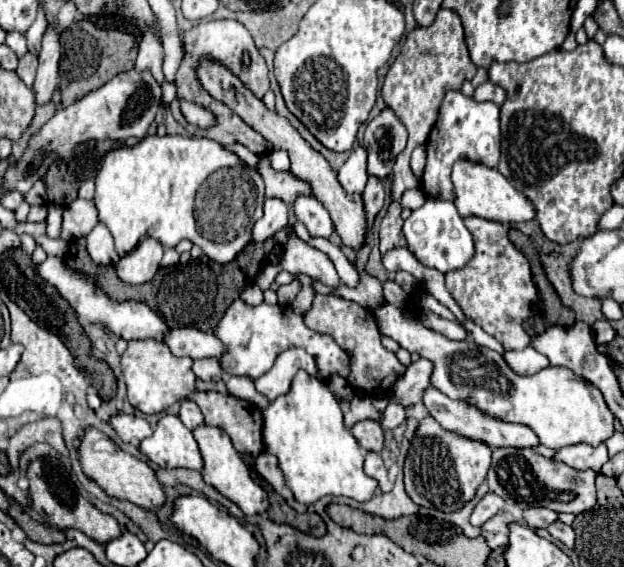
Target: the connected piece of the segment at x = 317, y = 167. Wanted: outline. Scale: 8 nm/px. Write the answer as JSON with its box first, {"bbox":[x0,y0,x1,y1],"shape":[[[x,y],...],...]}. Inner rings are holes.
{"bbox":[196,60,366,250],"shape":[[[204,60],[204,64],[200,64],[200,68],[196,70],[200,76],[200,82],[204,84],[204,88],[220,102],[224,102],[228,108],[232,108],[248,126],[252,126],[256,132],[260,132],[268,142],[274,144],[274,150],[286,150],[292,162],[292,172],[310,184],[312,188],[312,196],[318,198],[324,208],[330,212],[330,218],[334,222],[334,230],[340,236],[344,246],[350,246],[354,250],[360,250],[366,238],[366,212],[364,212],[364,204],[362,204],[362,196],[350,196],[348,192],[344,192],[344,188],[340,186],[336,174],[332,172],[330,164],[308,146],[308,142],[290,126],[290,122],[282,116],[278,116],[276,112],[270,112],[262,100],[256,100],[252,96],[252,92],[248,92],[248,88],[244,88],[244,84],[240,84],[240,80],[236,80],[236,76],[232,76],[232,72],[224,72],[224,68],[220,68],[220,64],[212,64],[212,60]]]}

